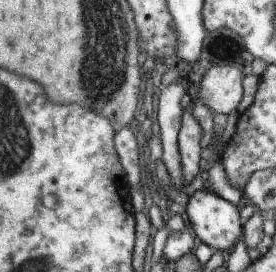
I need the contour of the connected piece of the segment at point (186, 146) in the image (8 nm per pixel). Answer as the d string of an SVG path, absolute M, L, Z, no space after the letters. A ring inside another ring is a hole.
M191 104L181 114L181 125L177 136L186 186L200 172L198 162L200 162L201 149L205 142L203 131L204 129L193 115Z

